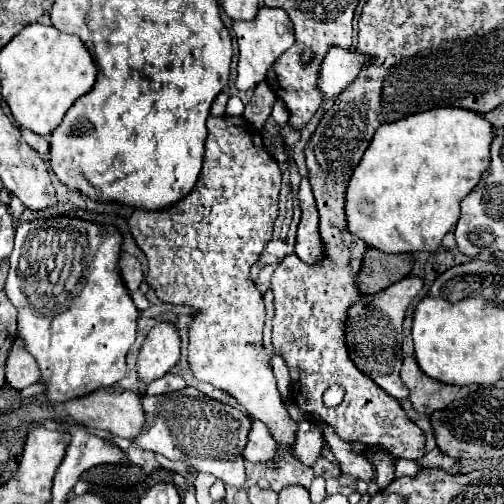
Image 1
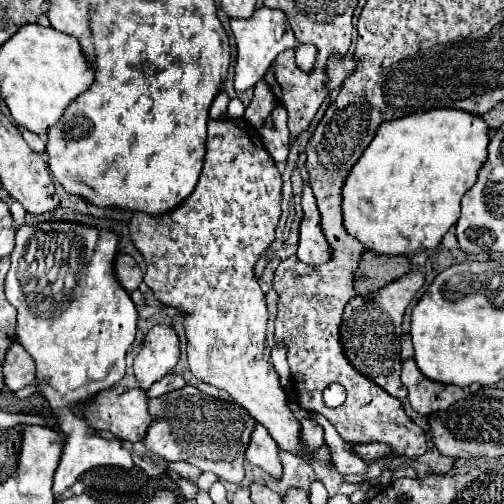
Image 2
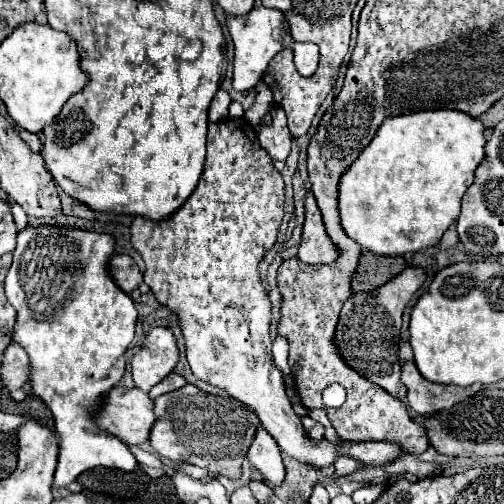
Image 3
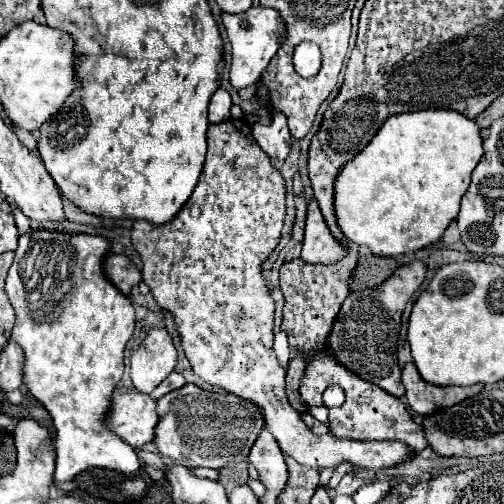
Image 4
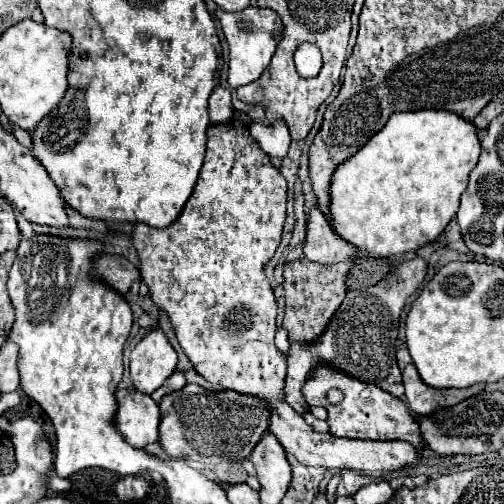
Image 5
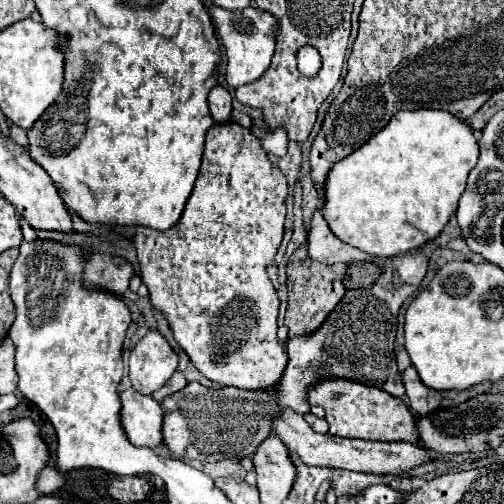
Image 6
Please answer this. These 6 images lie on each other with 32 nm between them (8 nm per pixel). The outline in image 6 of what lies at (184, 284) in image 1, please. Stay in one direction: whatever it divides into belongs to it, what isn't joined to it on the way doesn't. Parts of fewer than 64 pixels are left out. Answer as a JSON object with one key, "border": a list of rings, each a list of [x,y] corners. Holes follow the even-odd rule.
{"border":[[[224,122],[224,124],[214,124],[206,132],[206,148],[204,148],[204,158],[202,158],[202,166],[198,172],[198,180],[194,184],[194,192],[188,198],[178,224],[166,232],[160,232],[160,230],[154,230],[148,226],[136,228],[134,246],[138,250],[138,260],[140,260],[140,278],[148,286],[150,302],[170,322],[170,328],[174,332],[178,346],[188,354],[188,358],[194,362],[194,366],[212,382],[218,382],[222,386],[234,386],[240,390],[252,390],[252,392],[276,392],[276,388],[282,380],[284,366],[286,366],[286,350],[282,346],[278,346],[278,342],[276,342],[276,330],[278,330],[276,318],[278,318],[280,302],[278,302],[276,290],[266,274],[266,266],[274,260],[276,250],[282,242],[284,218],[286,218],[286,178],[284,178],[284,174],[276,166],[272,166],[272,162],[268,160],[268,154],[260,146],[260,140],[248,128],[240,126],[238,122]],[[284,408],[280,416],[274,418],[272,432],[286,444],[286,448],[292,454],[296,454],[308,466],[344,468],[344,470],[370,472],[370,474],[404,474],[430,460],[426,448],[408,442],[368,442],[368,440],[354,440],[354,438],[338,438],[332,434],[318,434],[292,408]]]}

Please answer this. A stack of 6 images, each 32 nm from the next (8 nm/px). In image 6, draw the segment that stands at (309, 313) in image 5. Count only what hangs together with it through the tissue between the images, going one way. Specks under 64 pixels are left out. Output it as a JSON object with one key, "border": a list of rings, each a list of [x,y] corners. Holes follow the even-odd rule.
{"border":[[[296,260],[286,266],[286,288],[288,288],[288,310],[284,318],[284,326],[288,326],[290,336],[310,336],[318,332],[318,328],[326,322],[328,314],[340,304],[346,294],[346,286],[342,284],[346,276],[348,264],[318,264],[310,260]]]}

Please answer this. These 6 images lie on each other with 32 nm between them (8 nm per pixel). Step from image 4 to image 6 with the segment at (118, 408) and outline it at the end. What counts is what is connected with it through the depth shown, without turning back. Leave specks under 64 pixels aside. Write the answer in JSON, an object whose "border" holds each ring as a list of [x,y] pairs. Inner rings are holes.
{"border":[[[134,388],[120,392],[120,422],[126,438],[134,446],[162,444],[162,408],[152,396],[144,396]]]}

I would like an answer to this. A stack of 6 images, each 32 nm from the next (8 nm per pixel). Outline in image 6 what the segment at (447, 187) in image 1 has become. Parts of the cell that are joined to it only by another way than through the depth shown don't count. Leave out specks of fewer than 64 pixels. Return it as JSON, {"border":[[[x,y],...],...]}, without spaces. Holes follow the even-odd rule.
{"border":[[[444,110],[398,112],[384,130],[364,144],[364,148],[358,148],[356,154],[334,164],[332,174],[328,174],[322,214],[340,240],[368,252],[370,256],[394,258],[418,250],[422,244],[434,240],[456,212],[458,200],[466,190],[468,174],[478,162],[478,154],[480,146],[474,130],[454,114]]]}

